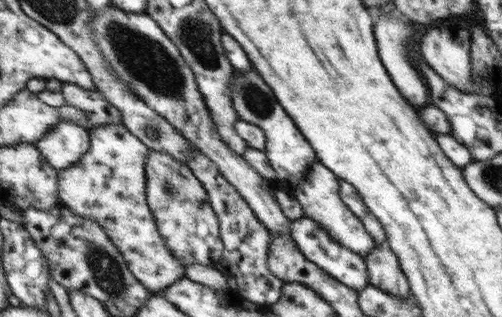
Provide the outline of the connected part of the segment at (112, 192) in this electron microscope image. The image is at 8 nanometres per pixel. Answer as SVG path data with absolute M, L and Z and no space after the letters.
M122 124L103 125L88 128L90 136L90 148L74 166L58 172L58 197L59 201L67 204L77 215L88 217L100 223L112 244L123 253L128 268L142 284L152 293L162 292L172 283L185 277L185 267L182 261L176 257L168 247L162 235L158 233L158 227L154 215L147 203L146 194L146 160L149 149L135 134L132 134Z

